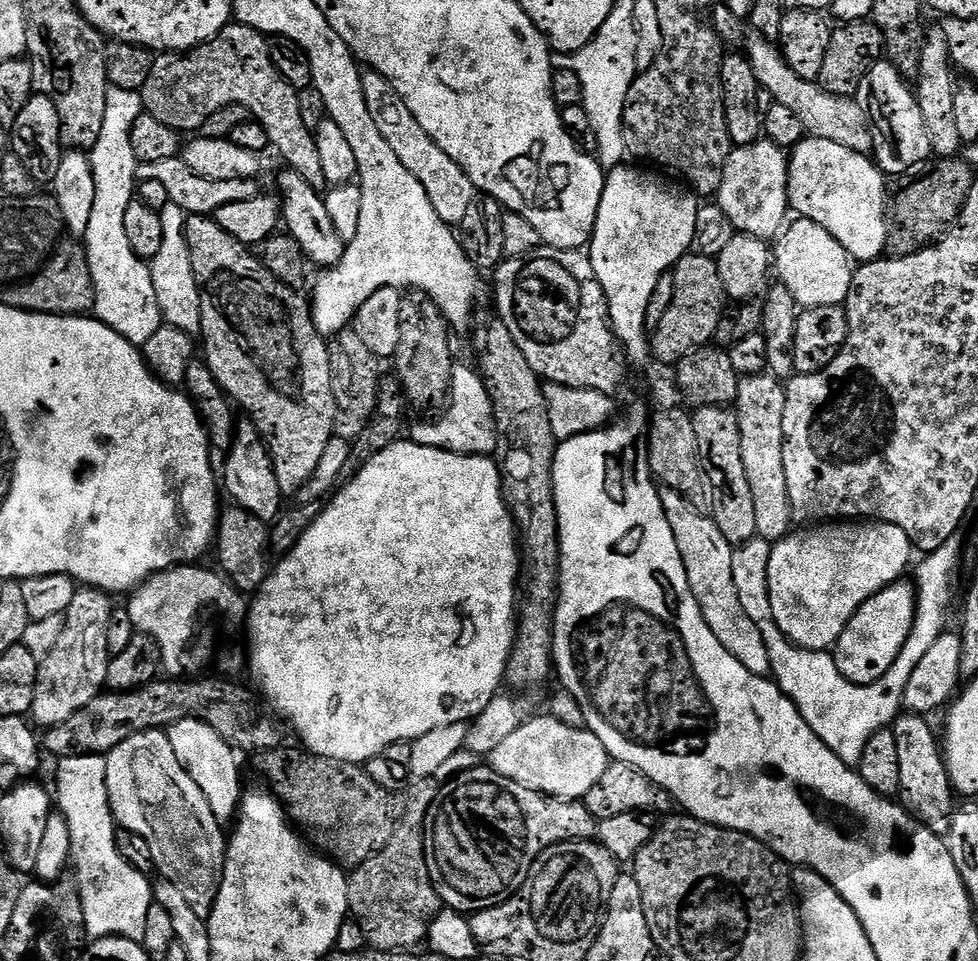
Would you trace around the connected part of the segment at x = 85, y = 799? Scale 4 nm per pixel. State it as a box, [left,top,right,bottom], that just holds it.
[54,756,154,941]

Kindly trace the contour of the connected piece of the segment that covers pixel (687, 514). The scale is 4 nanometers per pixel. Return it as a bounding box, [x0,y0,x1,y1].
[660,487,772,676]

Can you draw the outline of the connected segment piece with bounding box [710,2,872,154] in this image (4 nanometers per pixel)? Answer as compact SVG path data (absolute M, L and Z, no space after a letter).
M722 2L717 3L715 8L716 5L710 12L712 29L720 35L725 45L732 44L728 46L743 52L748 57L750 66L754 66L754 74L758 78L760 87L770 90L775 103L789 107L790 110L794 110L794 114L798 114L798 118L802 118L805 133L840 143L856 152L871 153L870 125L864 113L858 110L855 99L835 96L823 91L819 83L798 78L798 74L794 74L794 70L790 70L790 66L784 61L779 47L773 41L767 40L757 28L752 27L745 17L734 14L734 10L730 10Z

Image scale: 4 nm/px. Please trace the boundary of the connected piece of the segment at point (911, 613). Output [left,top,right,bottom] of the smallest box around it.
[834,582,916,684]

